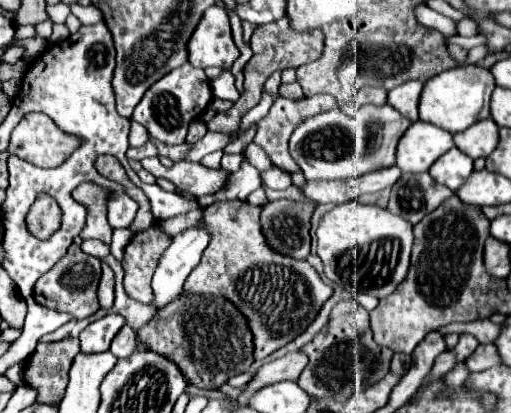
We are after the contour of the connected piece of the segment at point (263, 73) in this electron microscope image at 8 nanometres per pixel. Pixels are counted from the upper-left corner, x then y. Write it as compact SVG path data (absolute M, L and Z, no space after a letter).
M277 20L275 24L265 24L265 26L257 26L251 40L249 40L249 46L253 50L253 56L251 60L245 64L245 92L243 96L233 104L231 110L227 112L219 112L215 114L215 118L211 122L207 122L207 128L211 132L223 132L223 134L231 134L239 128L241 124L241 118L253 108L259 104L261 100L261 90L263 90L263 84L265 80L275 72L275 70L285 70L285 68L299 68L303 64L309 64L309 62L315 62L321 52L323 52L323 32L305 32L305 34L297 34L297 32L291 32L291 28L287 28L287 20Z

